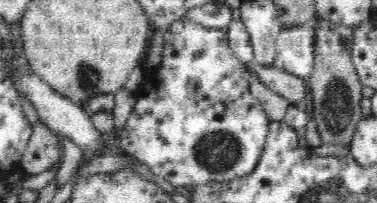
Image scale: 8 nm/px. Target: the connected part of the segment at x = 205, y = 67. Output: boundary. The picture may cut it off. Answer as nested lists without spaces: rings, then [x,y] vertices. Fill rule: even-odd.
[[[185,16],[184,19],[173,23],[169,31],[165,33],[163,40],[163,53],[160,64],[156,67],[156,73],[151,77],[151,83],[147,83],[145,87],[139,85],[133,95],[136,103],[132,109],[125,126],[118,131],[121,138],[121,147],[125,153],[136,157],[139,161],[143,161],[149,166],[153,174],[164,177],[169,183],[175,187],[192,187],[193,185],[205,184],[211,181],[227,182],[235,177],[241,177],[250,174],[261,157],[262,150],[265,149],[266,138],[269,136],[269,118],[261,105],[261,102],[249,91],[249,81],[251,81],[252,72],[249,67],[241,60],[233,56],[229,47],[226,30],[207,28],[200,26],[197,22]]]

